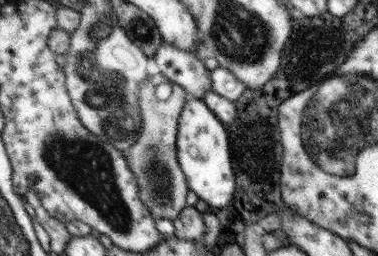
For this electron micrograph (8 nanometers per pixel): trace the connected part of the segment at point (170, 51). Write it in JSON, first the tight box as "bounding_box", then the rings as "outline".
{"bounding_box":[153,41,212,99],"outline":[[[162,41],[153,58],[159,71],[177,82],[190,97],[202,99],[212,90],[211,64],[197,59],[195,53]]]}

